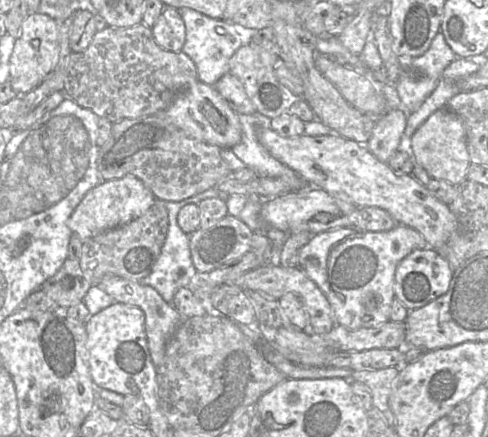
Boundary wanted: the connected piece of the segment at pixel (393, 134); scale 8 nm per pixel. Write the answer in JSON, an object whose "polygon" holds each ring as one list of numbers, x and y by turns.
{"polygon":[[403,108,389,109,377,120,365,146,379,161,387,163,401,148,409,113]]}

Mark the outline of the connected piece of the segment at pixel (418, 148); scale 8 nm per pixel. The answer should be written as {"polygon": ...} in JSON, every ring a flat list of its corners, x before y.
{"polygon":[[446,108,434,112,410,139,411,155,432,179,444,180,457,186,467,179,470,167,466,131,462,119]]}

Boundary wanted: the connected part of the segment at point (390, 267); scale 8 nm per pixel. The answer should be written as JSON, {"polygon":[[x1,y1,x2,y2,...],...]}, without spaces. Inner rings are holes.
{"polygon":[[397,225,389,231,361,232,353,228,338,228,311,236,310,241,301,248,297,267,300,268,323,292,327,298,334,318,334,325,348,329,371,328,390,320,391,306,396,298,394,293,395,271,400,261,413,250,428,246,425,238,417,230],[375,298,376,306,367,306,367,300]]}

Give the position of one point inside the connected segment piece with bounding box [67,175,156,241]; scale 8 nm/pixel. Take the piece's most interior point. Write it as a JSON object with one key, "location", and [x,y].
{"location":[112,203]}

